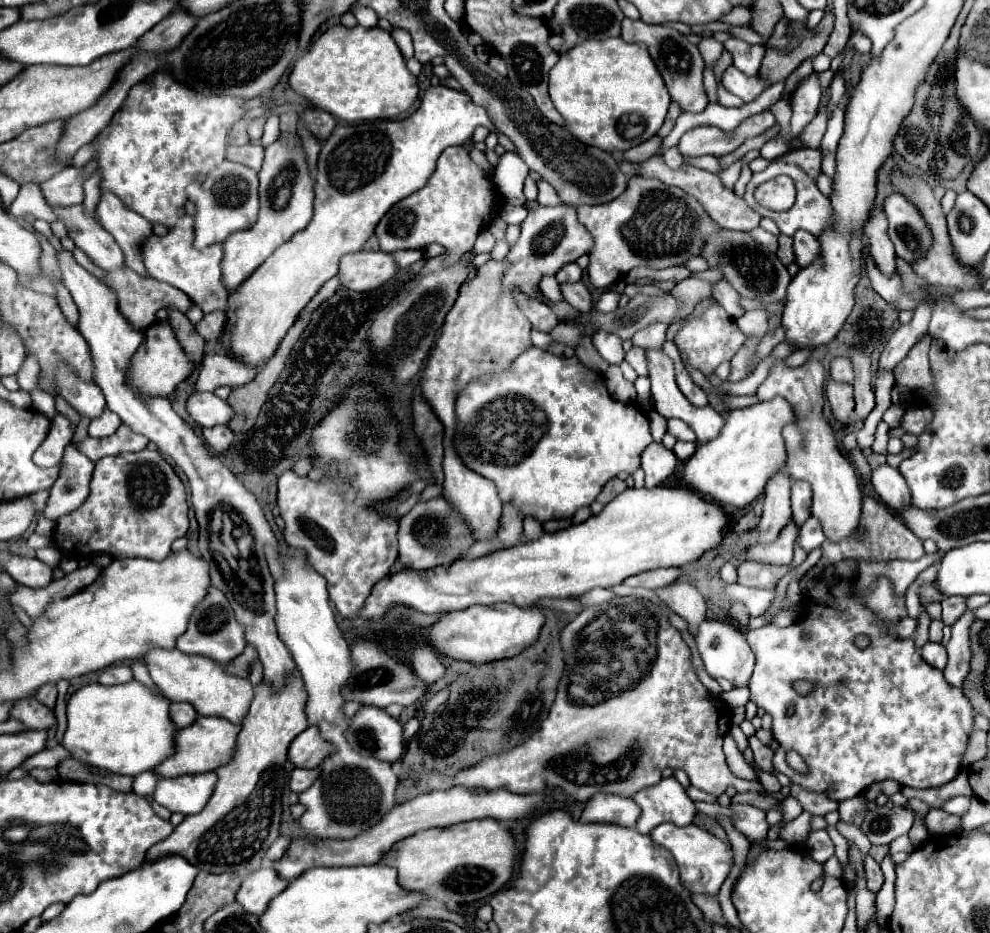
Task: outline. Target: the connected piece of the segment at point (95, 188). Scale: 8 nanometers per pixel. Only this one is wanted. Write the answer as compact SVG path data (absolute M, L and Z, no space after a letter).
M95 171L87 181L85 181L85 201L83 207L89 215L95 215L95 205L99 201L99 181L101 181L101 173Z

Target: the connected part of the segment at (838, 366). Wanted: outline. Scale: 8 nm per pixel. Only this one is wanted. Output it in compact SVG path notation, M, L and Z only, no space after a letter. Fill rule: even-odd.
M835 357L829 365L829 375L835 379L835 381L841 381L841 383L851 383L853 381L853 365L847 357Z

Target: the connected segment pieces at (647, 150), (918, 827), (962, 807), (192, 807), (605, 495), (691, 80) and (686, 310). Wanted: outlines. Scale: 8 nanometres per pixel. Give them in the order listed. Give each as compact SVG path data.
M655 135L655 137L651 137L651 139L647 139L645 143L633 147L633 149L627 149L627 151L623 153L623 157L625 157L627 161L631 161L631 163L643 163L643 161L647 161L649 157L653 157L653 155L659 151L659 147L661 147L661 137Z
M917 815L915 825L913 825L911 831L909 831L909 839L911 839L911 843L913 843L915 847L919 847L921 843L927 841L927 837L929 837L929 833L927 833L927 829L925 829L923 823L921 823L921 815Z
M951 797L941 805L941 809L951 815L963 815L969 809L969 797Z
M199 773L199 775L181 775L181 777L159 777L153 799L167 807L169 811L177 811L183 815L199 813L209 797L213 795L217 783L217 775L211 773Z
M613 477L611 481L607 481L607 485L603 487L603 491L599 493L599 497L595 499L595 503L591 505L591 511L597 515L597 513L601 513L601 509L609 503L609 501L613 501L619 493L623 493L627 489L627 483L625 481L621 481L621 479L617 479L617 477Z
M623 19L623 29L621 29L621 39L627 43L645 43L649 47L651 59L655 59L655 65L665 81L665 87L671 95L673 101L679 103L679 109L683 113L701 113L705 111L709 99L703 89L703 57L697 49L697 45L689 43L683 33L669 25L647 25L643 21L633 21L633 19Z
M689 277L677 283L673 289L682 306L675 321L681 321L690 315L694 307L702 300L711 297L714 282Z

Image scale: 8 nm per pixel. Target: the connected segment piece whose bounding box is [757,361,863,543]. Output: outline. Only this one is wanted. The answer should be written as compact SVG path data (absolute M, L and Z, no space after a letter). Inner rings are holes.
M777 361L775 367L771 369L769 377L757 389L757 397L759 397L759 401L783 397L795 407L797 423L787 425L783 431L783 437L787 443L787 455L789 455L787 471L793 479L803 479L803 481L811 483L811 487L813 487L811 515L819 519L829 541L841 543L841 541L849 539L855 533L855 529L859 527L863 493L861 493L861 485L859 485L855 467L837 449L835 435L833 435L829 423L821 415L823 383L825 383L825 371L819 361L807 361L799 369L789 369L785 365L785 361Z

